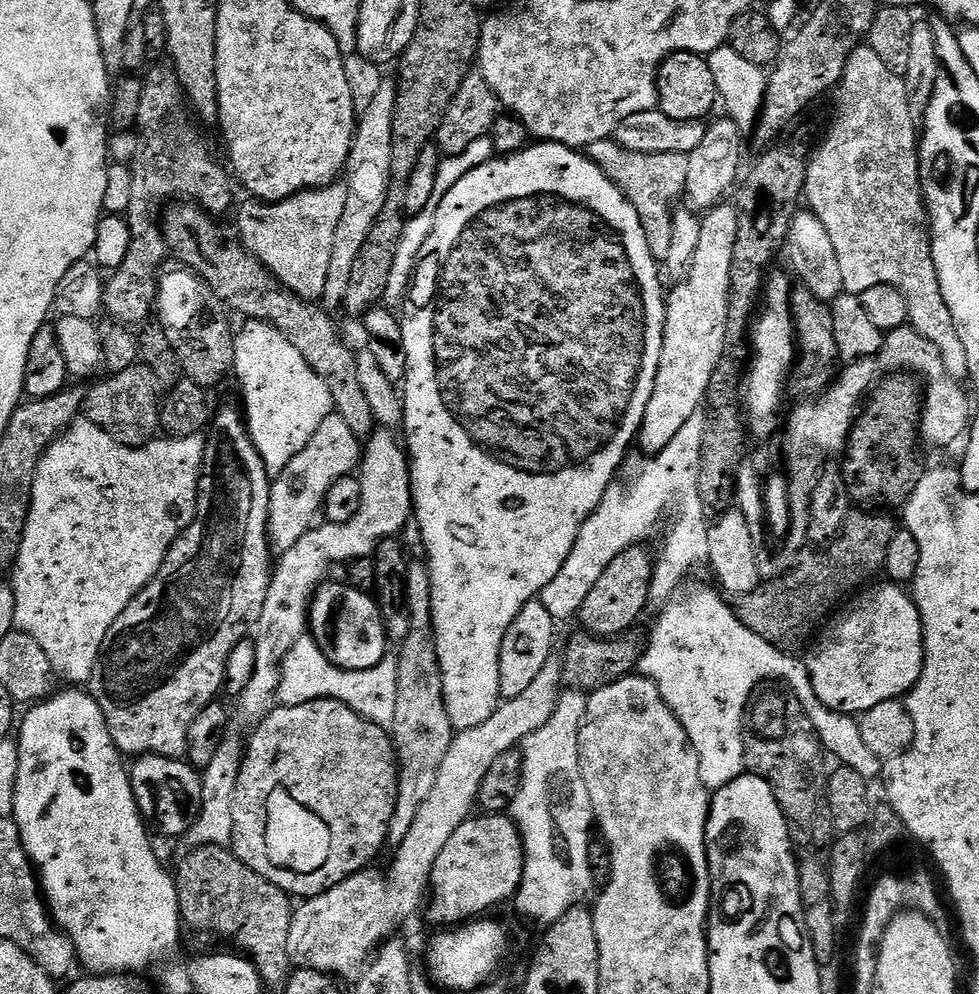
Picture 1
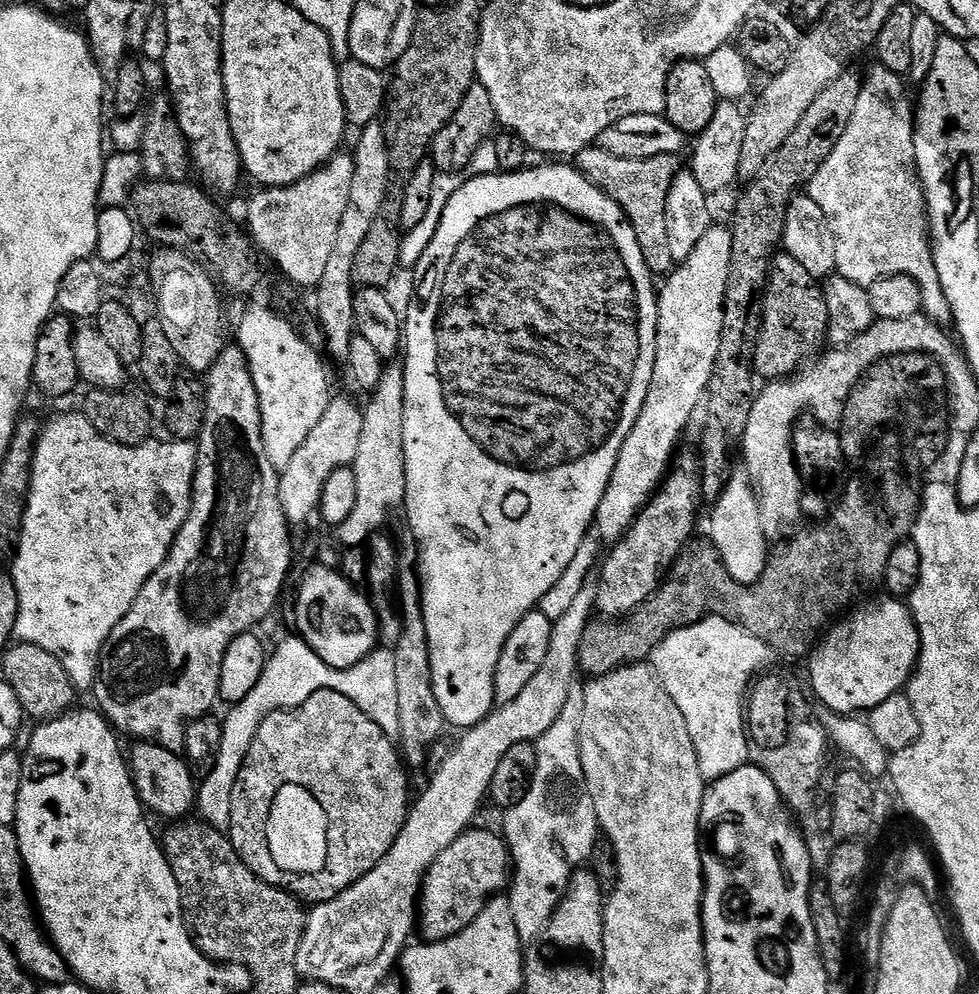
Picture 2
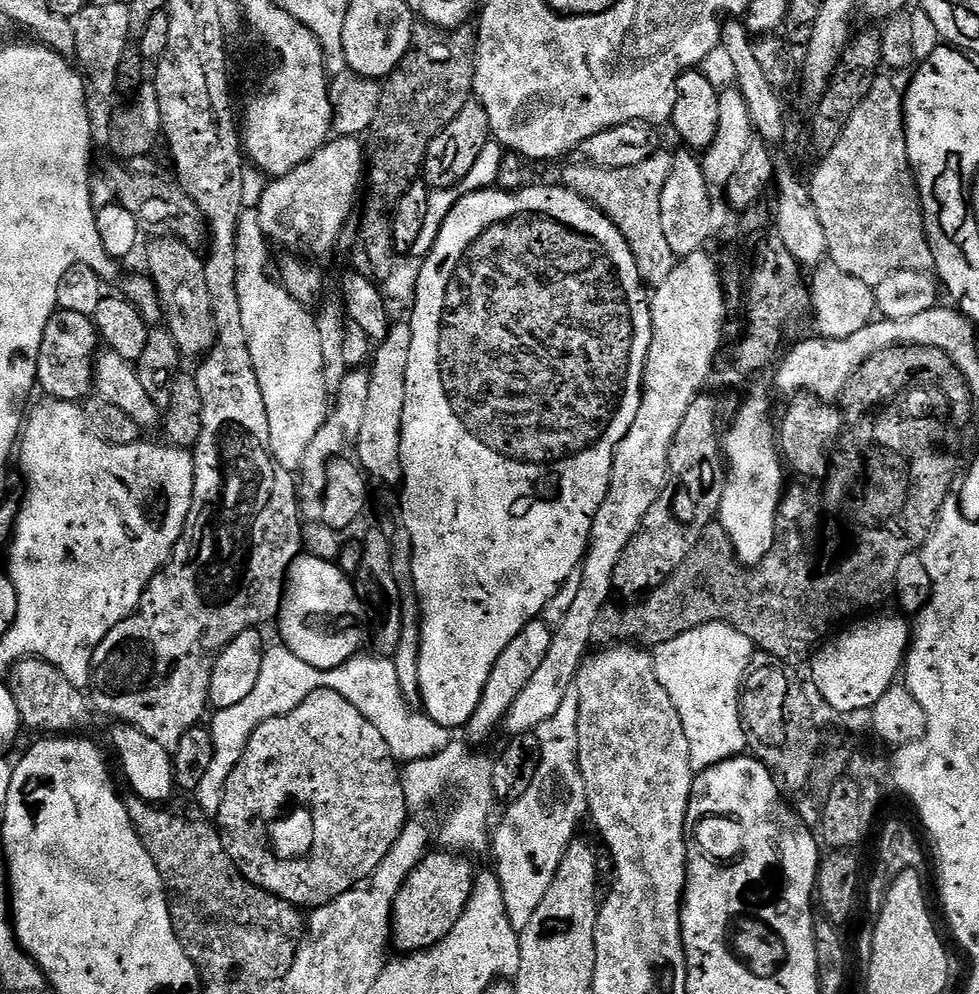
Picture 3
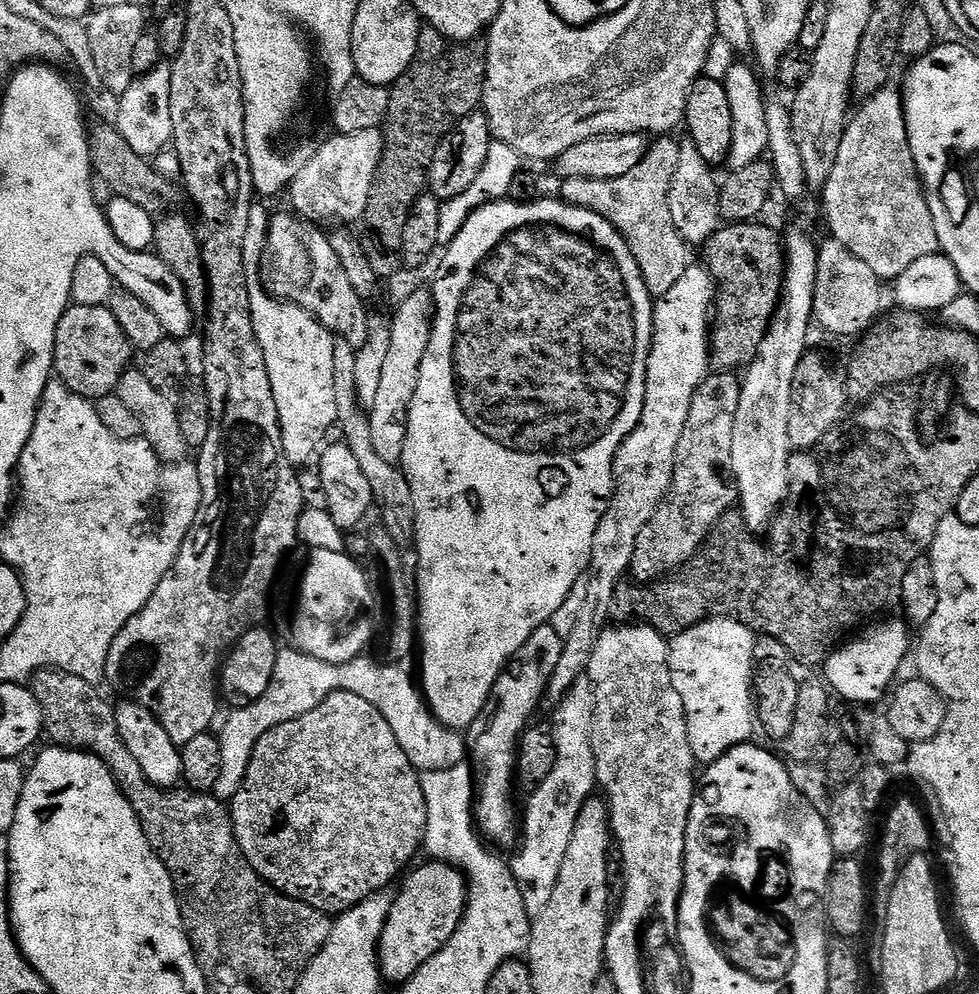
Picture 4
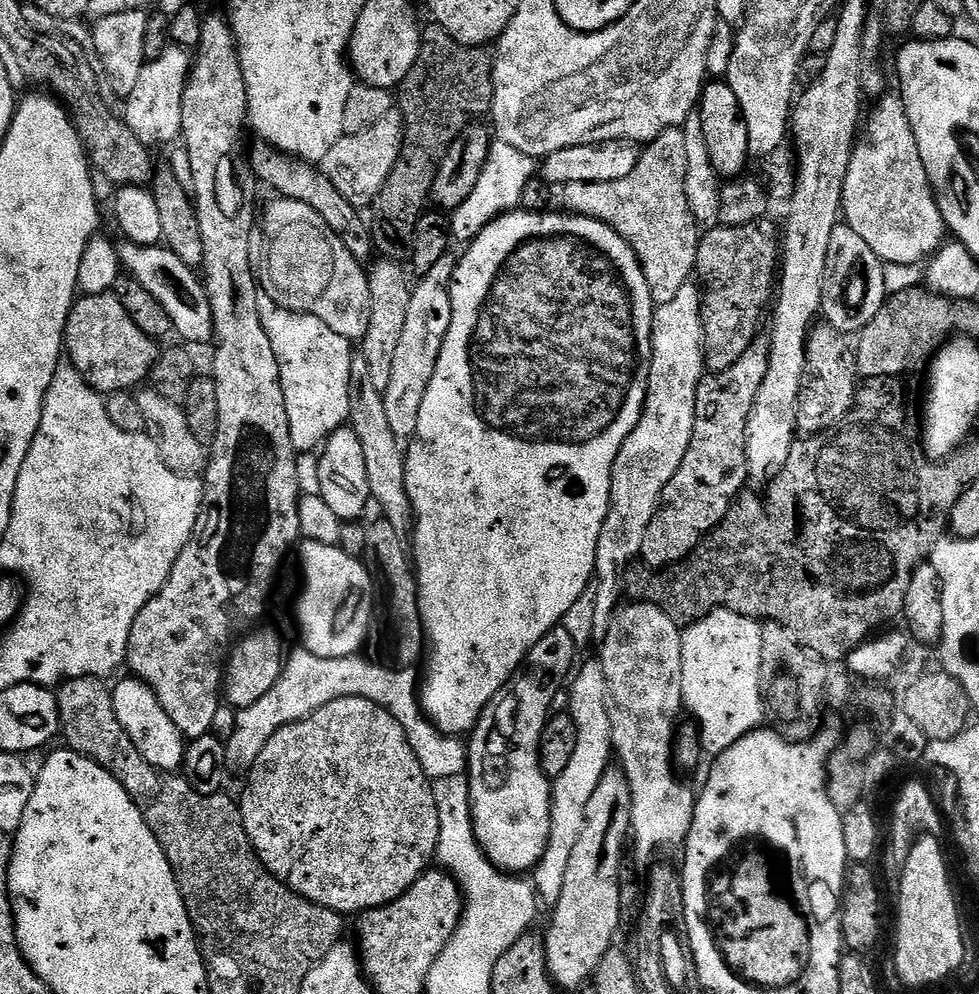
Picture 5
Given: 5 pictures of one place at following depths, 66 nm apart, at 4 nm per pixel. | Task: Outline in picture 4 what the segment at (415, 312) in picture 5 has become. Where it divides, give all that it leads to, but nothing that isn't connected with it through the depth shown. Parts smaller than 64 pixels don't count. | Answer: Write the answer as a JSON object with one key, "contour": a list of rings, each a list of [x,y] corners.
{"contour":[[[431,291],[412,292],[400,304],[396,317],[391,317],[390,351],[382,366],[382,379],[374,406],[368,412],[374,449],[390,464],[399,465],[408,437],[408,411],[414,402],[414,390],[418,390],[418,378],[426,346],[430,346],[430,334],[434,319]]]}

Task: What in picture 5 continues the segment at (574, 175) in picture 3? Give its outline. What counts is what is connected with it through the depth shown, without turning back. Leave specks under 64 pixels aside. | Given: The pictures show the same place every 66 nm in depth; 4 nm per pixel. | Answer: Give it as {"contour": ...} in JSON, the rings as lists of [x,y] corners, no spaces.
{"contour":[[[679,127],[667,128],[655,140],[647,141],[635,166],[624,178],[601,184],[583,184],[582,182],[558,184],[555,185],[553,191],[556,193],[550,196],[551,203],[553,200],[560,207],[557,209],[568,214],[587,216],[589,220],[601,220],[606,228],[611,228],[615,235],[623,238],[628,243],[631,253],[635,253],[637,258],[644,263],[640,270],[644,273],[645,283],[648,286],[652,285],[653,293],[661,292],[656,298],[659,305],[670,302],[676,296],[682,285],[691,279],[690,274],[693,275],[696,267],[698,234],[693,230],[696,227],[696,221],[685,194],[687,158],[684,135],[685,133]]]}

